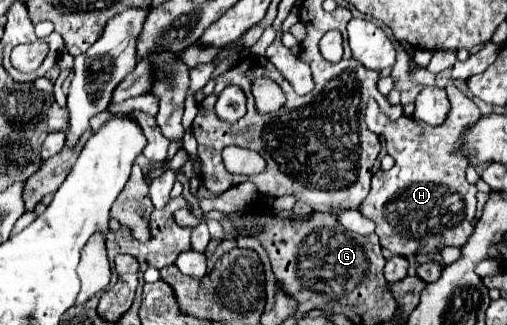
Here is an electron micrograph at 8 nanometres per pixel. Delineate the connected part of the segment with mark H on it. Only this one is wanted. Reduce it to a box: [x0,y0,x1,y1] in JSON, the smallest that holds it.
[360,83,480,255]

